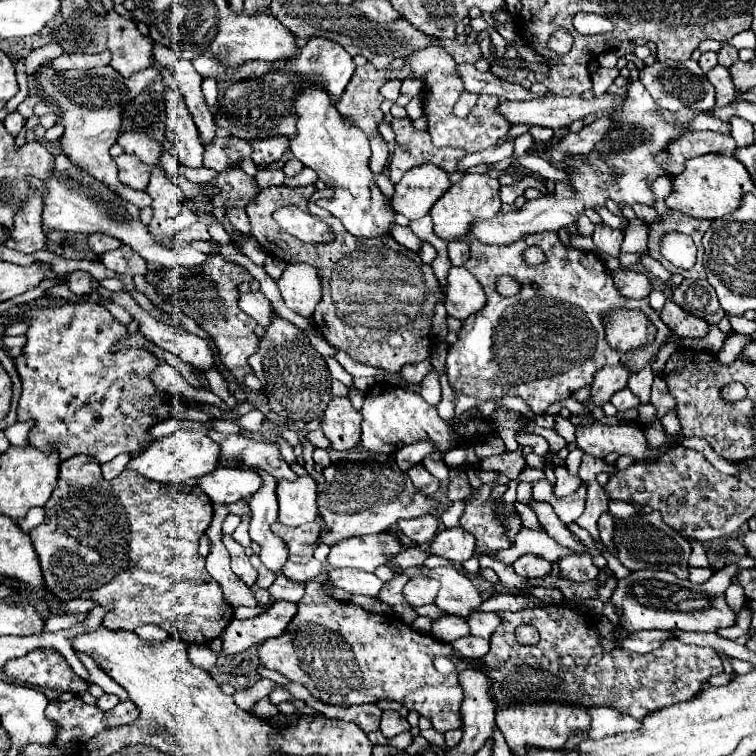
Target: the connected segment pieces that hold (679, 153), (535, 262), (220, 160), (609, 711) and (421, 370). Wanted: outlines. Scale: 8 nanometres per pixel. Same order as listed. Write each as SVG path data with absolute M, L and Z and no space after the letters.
M687 130L677 140L671 140L667 146L669 160L663 162L663 170L669 176L675 176L683 170L685 162L695 156L703 156L709 152L733 154L737 148L731 134L721 134L713 130Z
M529 246L525 252L523 252L523 262L531 268L539 266L539 264L545 264L547 258L545 258L545 252L539 248L539 246Z
M217 130L217 138L211 146L205 148L205 156L203 156L203 164L211 170L225 170L229 166L237 166L241 160L251 158L251 144L243 142L239 138L231 138L225 136L223 130Z
M591 708L591 730L589 736L593 740L615 736L621 732L637 732L641 728L641 720L635 720L627 714L619 714L615 708Z
M423 360L419 364L405 364L399 374L401 374L401 378L407 384L419 384L429 370L431 370L431 362L429 360Z

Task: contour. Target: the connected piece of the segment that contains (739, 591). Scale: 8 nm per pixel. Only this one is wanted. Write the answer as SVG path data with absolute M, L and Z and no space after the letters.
M731 584L731 586L727 588L727 592L725 592L725 598L727 598L727 604L731 606L731 610L733 610L735 614L739 614L739 612L743 610L745 602L747 602L747 596L743 594L743 588L741 588L739 584Z

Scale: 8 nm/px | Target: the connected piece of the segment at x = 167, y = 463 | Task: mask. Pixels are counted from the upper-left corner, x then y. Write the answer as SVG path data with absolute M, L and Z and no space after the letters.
M177 430L169 436L155 440L147 450L143 450L137 458L131 458L127 468L139 472L141 476L161 482L161 484L183 484L191 478L201 478L217 468L219 446L203 432L195 430Z

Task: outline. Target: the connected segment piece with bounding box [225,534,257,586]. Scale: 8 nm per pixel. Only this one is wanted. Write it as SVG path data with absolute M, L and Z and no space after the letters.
M225 534L225 546L227 546L229 554L231 554L231 570L233 570L247 586L251 586L251 584L255 582L255 578L257 578L257 570L251 566L245 548L239 546L239 544L237 544L231 536L227 536L227 534Z

